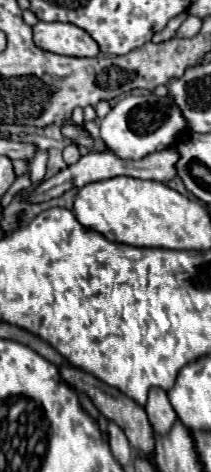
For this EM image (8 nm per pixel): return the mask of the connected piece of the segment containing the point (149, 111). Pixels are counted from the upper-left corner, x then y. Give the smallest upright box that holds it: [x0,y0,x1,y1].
[101,94,187,160]

